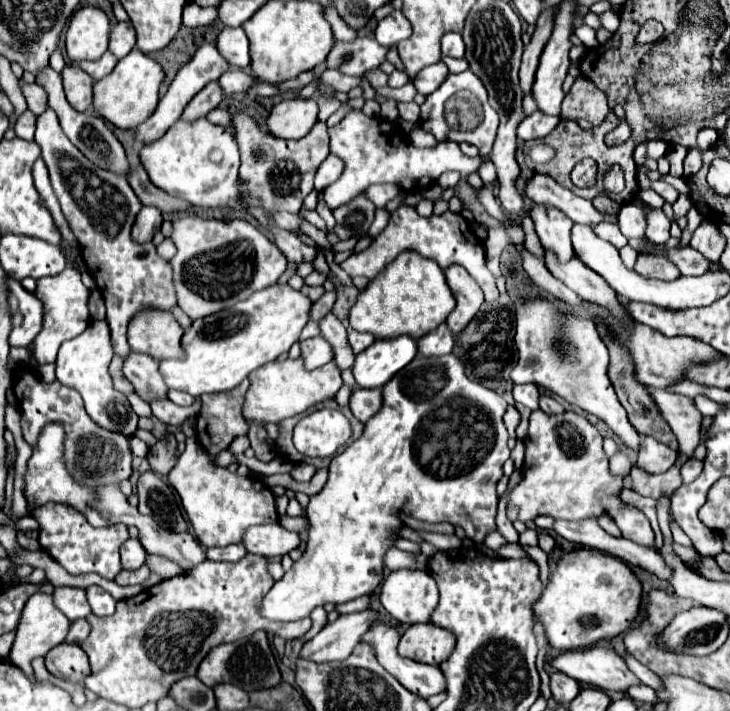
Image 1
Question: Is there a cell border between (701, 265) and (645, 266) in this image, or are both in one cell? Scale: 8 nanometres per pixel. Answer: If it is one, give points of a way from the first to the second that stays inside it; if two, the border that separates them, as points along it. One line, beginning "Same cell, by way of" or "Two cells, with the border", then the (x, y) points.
Two cells, with the border (652, 254), (657, 256), (666, 256), (668, 260), (676, 263), (677, 268), (679, 268), (682, 275)

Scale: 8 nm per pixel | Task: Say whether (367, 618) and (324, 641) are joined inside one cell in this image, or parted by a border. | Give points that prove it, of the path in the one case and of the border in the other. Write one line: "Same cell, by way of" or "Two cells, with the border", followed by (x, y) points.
Same cell, by way of (345, 625)

